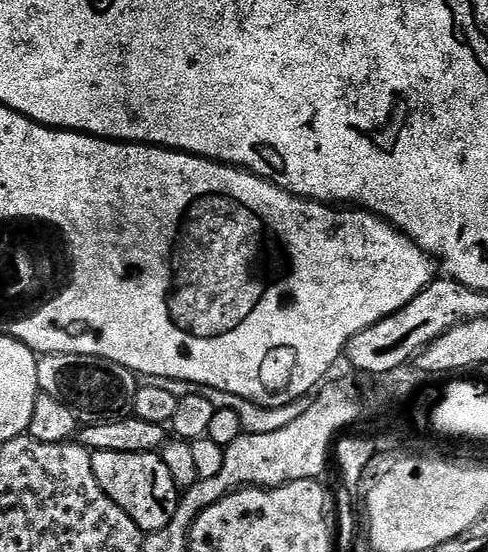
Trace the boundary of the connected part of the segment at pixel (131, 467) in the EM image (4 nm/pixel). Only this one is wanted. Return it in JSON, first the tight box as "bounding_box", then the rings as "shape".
{"bounding_box":[92,451,181,535],"shape":[[[98,451],[92,453],[92,462],[94,475],[102,491],[106,491],[106,495],[110,495],[110,499],[114,499],[114,503],[118,503],[118,507],[122,507],[122,511],[126,511],[126,515],[130,515],[134,523],[138,523],[145,535],[166,527],[166,523],[174,519],[181,490],[177,489],[174,479],[170,479],[166,463],[156,453]]]}

